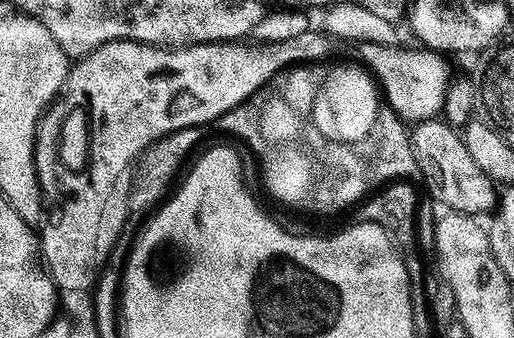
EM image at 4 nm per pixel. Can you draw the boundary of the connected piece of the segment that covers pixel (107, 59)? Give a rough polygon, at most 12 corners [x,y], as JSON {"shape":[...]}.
{"shape":[[322,32],[184,49],[110,41],[70,66],[91,97],[111,217],[157,139],[207,127]]}

